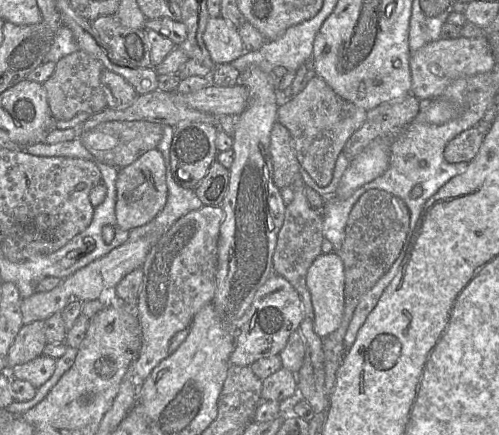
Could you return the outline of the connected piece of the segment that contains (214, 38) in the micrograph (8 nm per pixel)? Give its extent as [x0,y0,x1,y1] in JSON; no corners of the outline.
[203,16,245,65]

